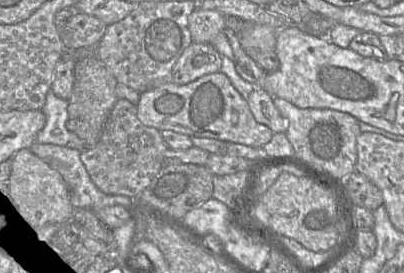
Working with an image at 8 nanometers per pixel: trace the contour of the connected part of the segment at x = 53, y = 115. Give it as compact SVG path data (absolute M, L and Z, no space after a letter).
M51 88L46 94L42 111L46 116L46 123L37 134L35 142L65 146L79 151L87 149L84 140L66 127L68 101L57 97Z

